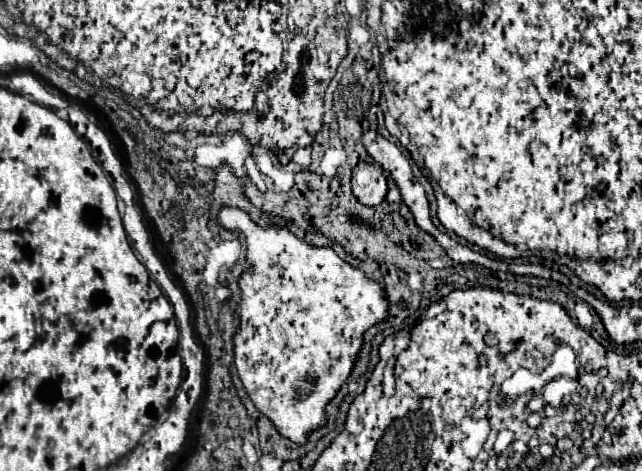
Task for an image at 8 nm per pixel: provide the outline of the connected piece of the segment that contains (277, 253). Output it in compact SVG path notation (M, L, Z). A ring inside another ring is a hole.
M223 208L219 220L225 228L239 230L247 238L247 262L253 268L253 272L245 272L239 278L239 332L233 338L239 378L255 408L263 412L285 438L305 444L309 432L325 424L327 402L349 378L363 344L363 332L385 320L385 292L381 292L379 284L367 280L361 270L343 262L331 248L309 246L287 228L261 228L239 208Z

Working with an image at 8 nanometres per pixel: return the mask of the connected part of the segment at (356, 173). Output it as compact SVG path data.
M359 162L353 168L351 186L355 198L365 206L379 206L387 194L387 180L379 164Z

